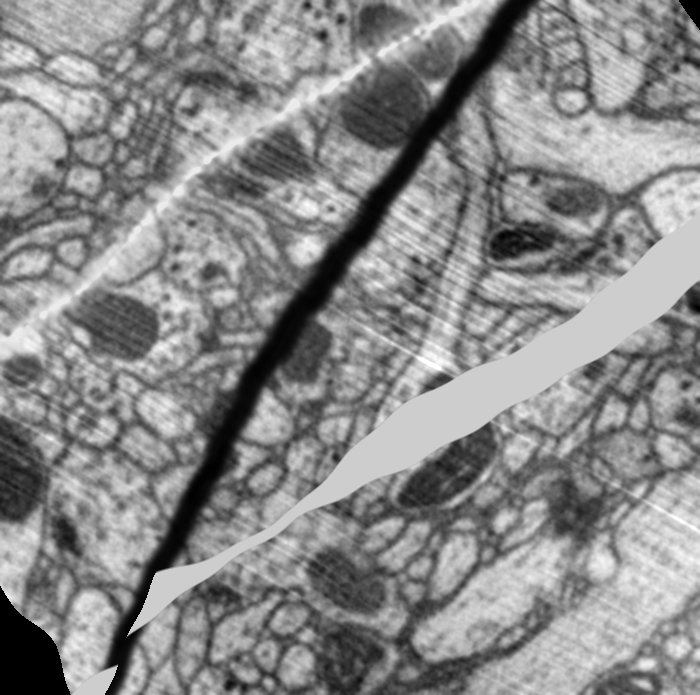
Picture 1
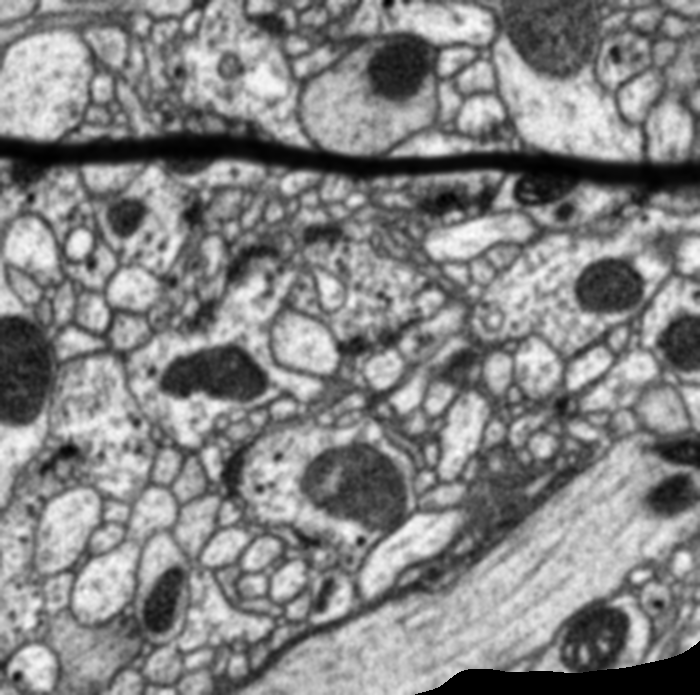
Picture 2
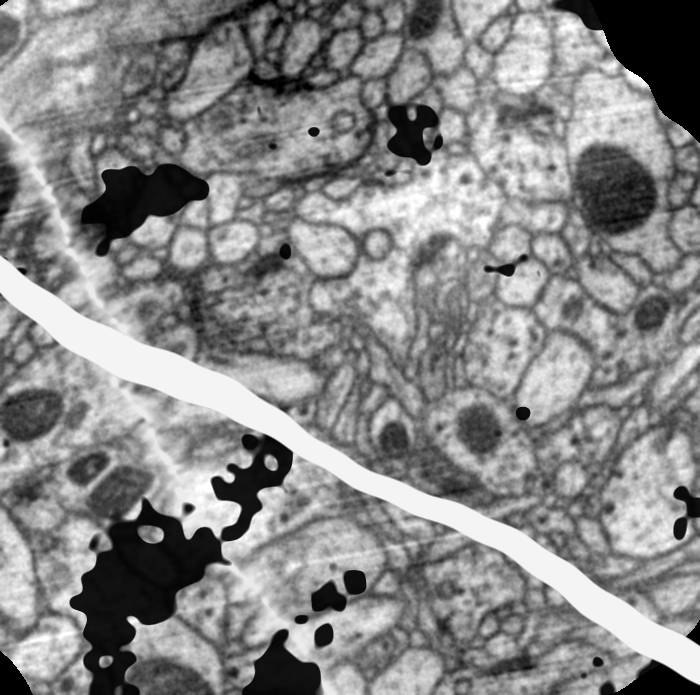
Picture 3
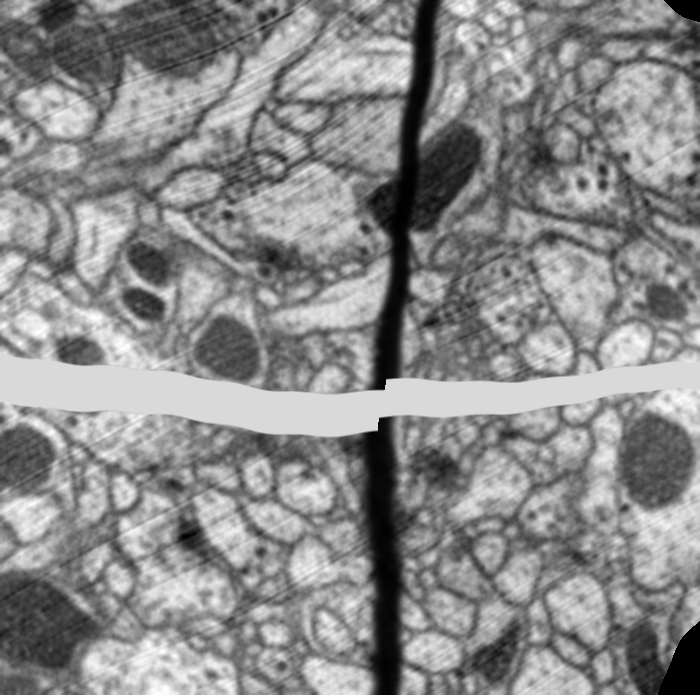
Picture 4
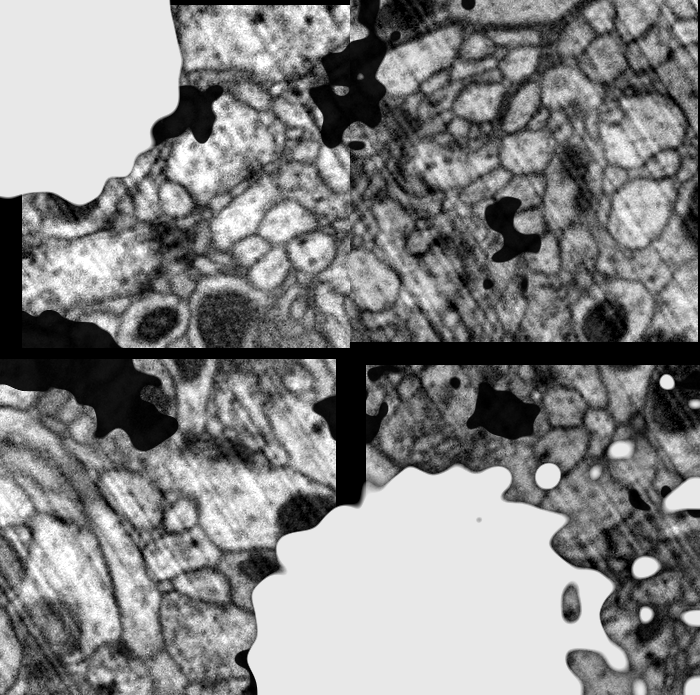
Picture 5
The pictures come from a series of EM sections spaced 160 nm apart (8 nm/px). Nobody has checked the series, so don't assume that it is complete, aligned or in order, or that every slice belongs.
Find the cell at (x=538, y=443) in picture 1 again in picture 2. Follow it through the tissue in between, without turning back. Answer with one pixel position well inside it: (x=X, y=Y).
(x=498, y=373)

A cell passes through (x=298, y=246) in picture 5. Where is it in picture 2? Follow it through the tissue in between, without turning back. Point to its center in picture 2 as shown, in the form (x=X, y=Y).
(x=383, y=371)

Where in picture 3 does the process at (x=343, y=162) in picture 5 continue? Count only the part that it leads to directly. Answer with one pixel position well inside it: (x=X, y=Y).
(x=221, y=189)

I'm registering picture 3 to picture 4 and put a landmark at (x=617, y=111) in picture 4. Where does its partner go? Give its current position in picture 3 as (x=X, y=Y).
(x=629, y=507)

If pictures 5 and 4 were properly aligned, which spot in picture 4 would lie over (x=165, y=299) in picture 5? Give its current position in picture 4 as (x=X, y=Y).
(x=158, y=348)

